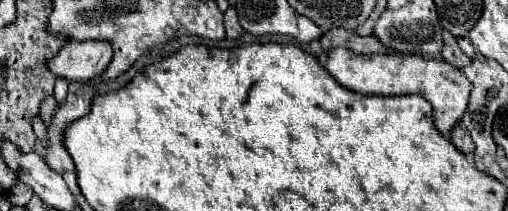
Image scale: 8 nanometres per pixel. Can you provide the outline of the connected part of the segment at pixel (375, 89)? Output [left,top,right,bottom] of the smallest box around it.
[325,48,471,134]

